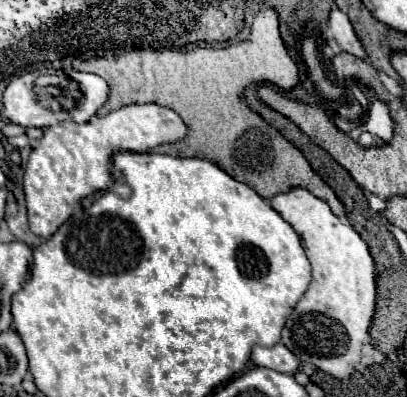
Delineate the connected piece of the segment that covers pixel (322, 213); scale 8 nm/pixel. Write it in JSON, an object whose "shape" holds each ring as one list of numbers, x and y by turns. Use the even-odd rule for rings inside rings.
{"shape":[[293,188,285,194,277,194,271,200,271,206,299,234,303,250,305,250,307,260,313,270,313,280,311,280,305,296,299,300,293,314,289,316,289,320,281,332,281,342,303,364,313,364,317,370,327,372,337,380,349,378,355,370,355,364,361,358,361,346,367,340,367,330,371,324,373,310,375,310,375,264,367,250,367,244,361,240,361,236,353,230,353,226,347,220,337,218,329,210,329,206,325,202,321,202,317,196,309,194,309,190]]}

